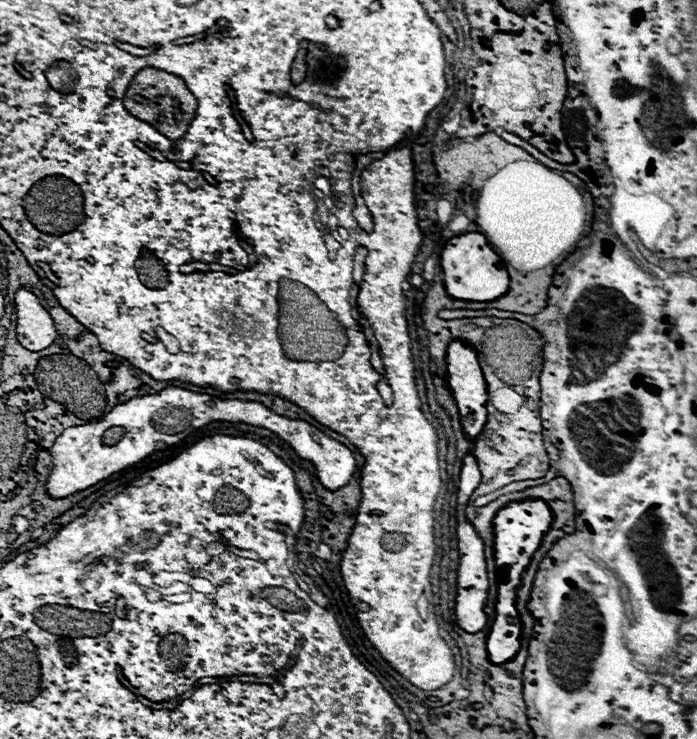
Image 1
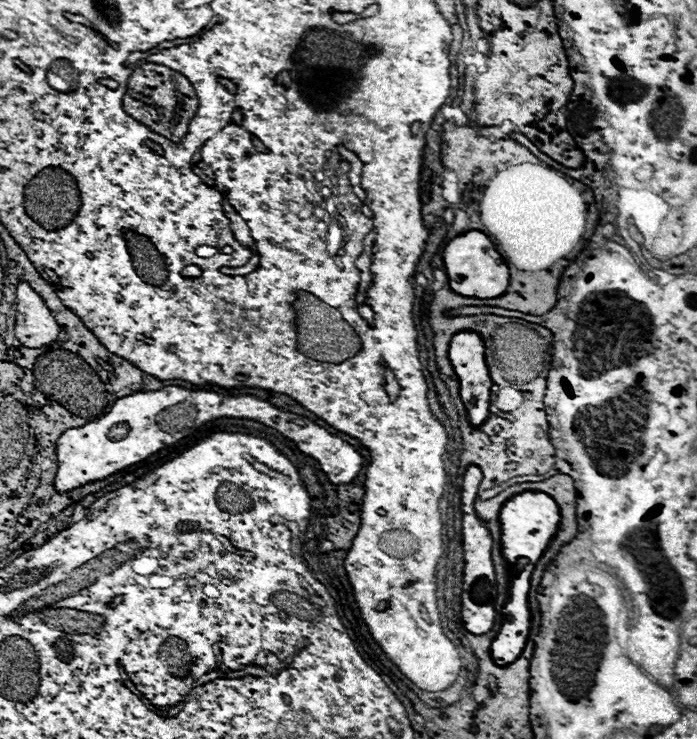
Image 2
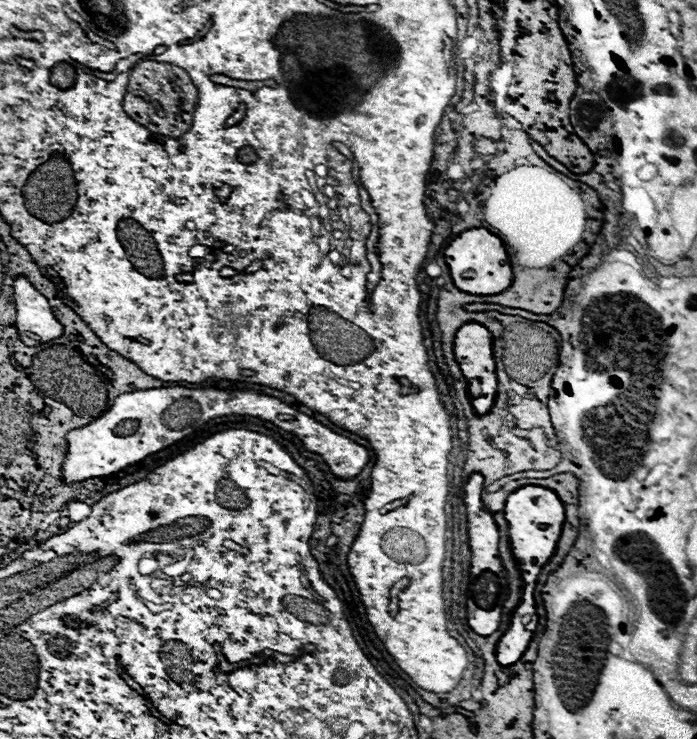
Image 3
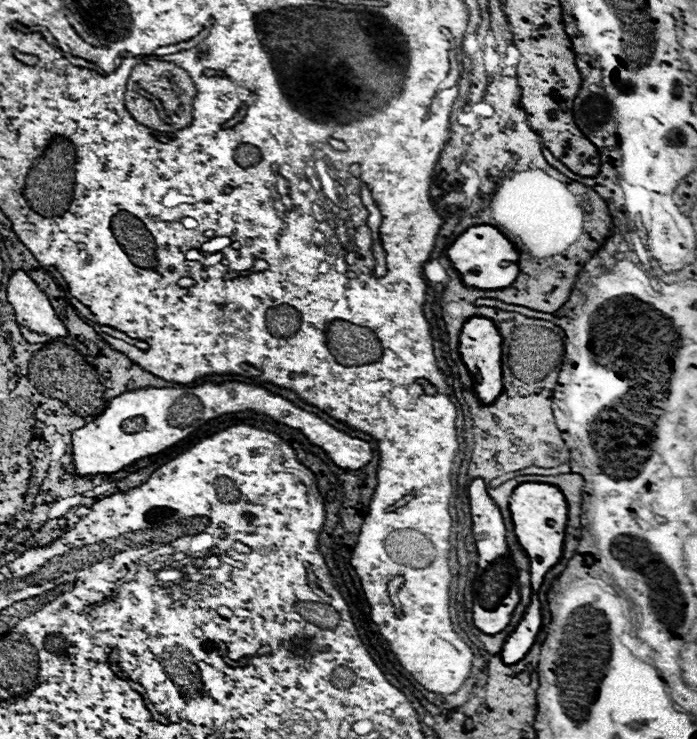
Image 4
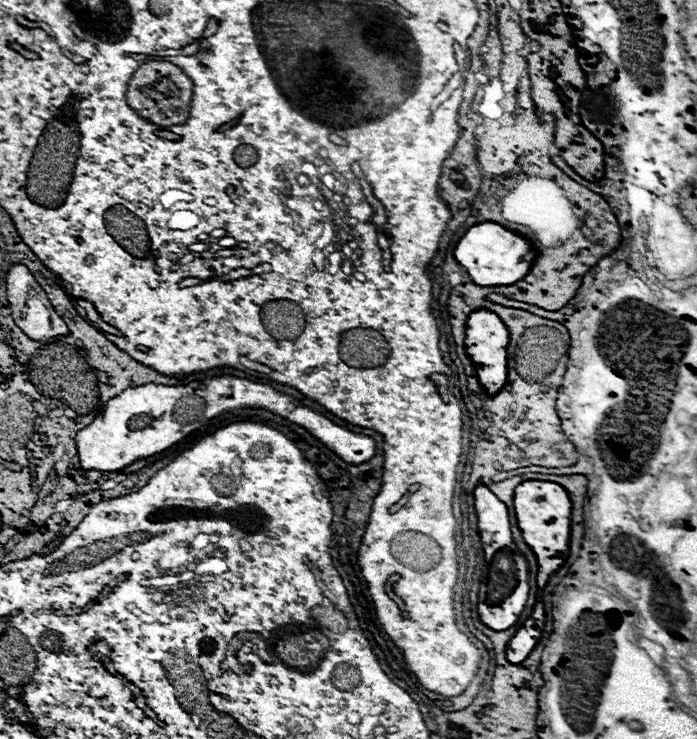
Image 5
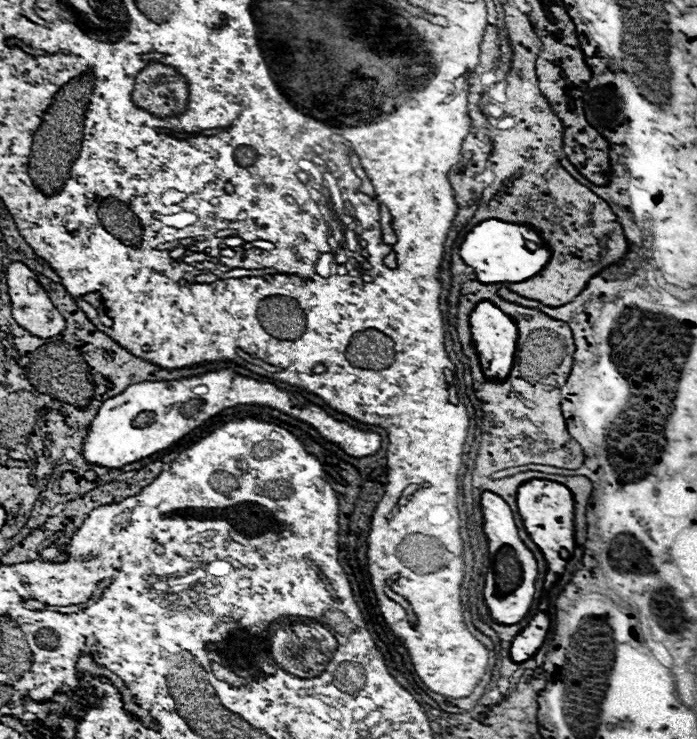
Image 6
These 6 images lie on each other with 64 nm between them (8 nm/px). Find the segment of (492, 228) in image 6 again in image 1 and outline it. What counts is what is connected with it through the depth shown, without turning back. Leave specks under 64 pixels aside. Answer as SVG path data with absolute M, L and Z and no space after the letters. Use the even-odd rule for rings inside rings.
M468 232L454 236L446 242L440 254L440 268L444 272L444 290L448 296L456 300L468 300L468 302L490 302L508 292L508 272L502 262L502 258L490 248L486 236L480 232ZM472 276L488 276L488 278L472 278Z

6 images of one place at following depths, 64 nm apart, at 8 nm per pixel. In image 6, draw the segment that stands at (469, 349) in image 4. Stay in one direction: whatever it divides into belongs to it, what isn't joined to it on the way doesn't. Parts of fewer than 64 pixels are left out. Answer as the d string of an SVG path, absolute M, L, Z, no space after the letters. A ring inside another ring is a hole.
M484 302L484 304L478 304L470 314L470 332L472 332L472 340L476 346L484 376L488 380L504 382L512 368L512 358L514 358L514 350L516 350L516 338L518 338L516 324L504 312L500 312L496 306L492 306L490 302Z

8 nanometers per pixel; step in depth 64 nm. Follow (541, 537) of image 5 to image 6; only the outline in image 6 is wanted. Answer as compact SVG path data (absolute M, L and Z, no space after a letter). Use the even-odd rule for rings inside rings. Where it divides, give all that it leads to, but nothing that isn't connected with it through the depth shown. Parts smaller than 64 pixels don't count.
M530 480L522 484L516 492L516 504L518 504L518 514L524 522L526 532L530 534L532 542L540 548L548 574L562 574L566 560L560 556L560 550L574 550L574 498L572 492L550 480Z

